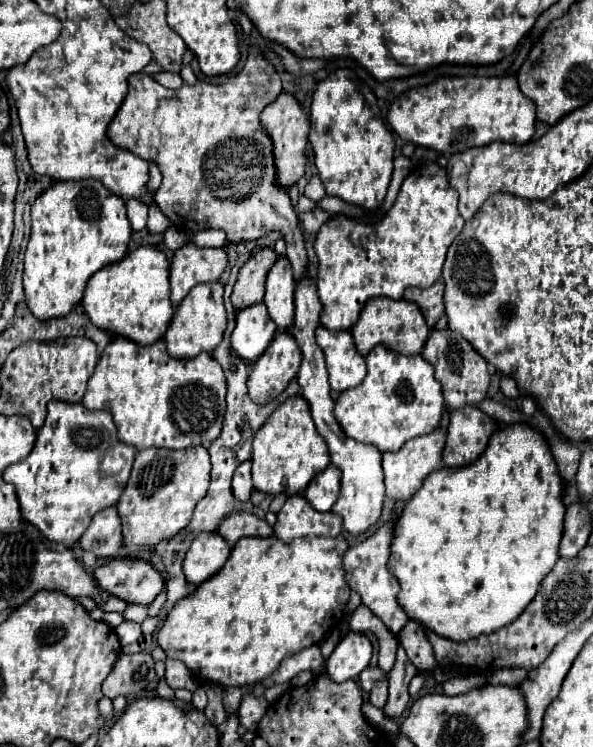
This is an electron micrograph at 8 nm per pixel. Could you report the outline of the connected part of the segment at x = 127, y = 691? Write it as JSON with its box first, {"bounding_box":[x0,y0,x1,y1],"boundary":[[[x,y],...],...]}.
{"bounding_box":[103,653,159,699],"boundary":[[[121,653],[111,675],[103,681],[103,695],[109,699],[117,695],[137,695],[151,681],[159,681],[151,653]]]}

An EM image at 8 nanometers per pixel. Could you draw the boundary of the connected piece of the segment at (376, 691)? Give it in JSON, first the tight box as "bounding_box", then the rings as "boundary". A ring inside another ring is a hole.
{"bounding_box":[369,683,387,709],"boundary":[[[377,683],[373,687],[373,691],[369,693],[369,701],[371,705],[375,705],[377,709],[383,709],[387,703],[387,685],[385,683]]]}

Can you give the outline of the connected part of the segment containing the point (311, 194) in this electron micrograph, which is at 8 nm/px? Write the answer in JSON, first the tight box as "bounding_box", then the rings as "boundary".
{"bounding_box":[305,175,325,202],"boundary":[[[317,175],[307,183],[307,187],[305,187],[305,197],[309,197],[309,199],[317,202],[321,200],[321,197],[325,195],[325,191],[323,191],[323,185],[319,183],[319,179],[317,179]]]}

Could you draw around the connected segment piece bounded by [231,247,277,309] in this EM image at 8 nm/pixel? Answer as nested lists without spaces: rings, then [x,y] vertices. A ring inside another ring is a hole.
[[[261,247],[241,267],[235,289],[233,289],[233,295],[231,295],[231,301],[237,309],[245,309],[253,303],[263,301],[265,277],[267,277],[267,273],[269,273],[269,269],[273,267],[275,261],[277,261],[275,249]]]

